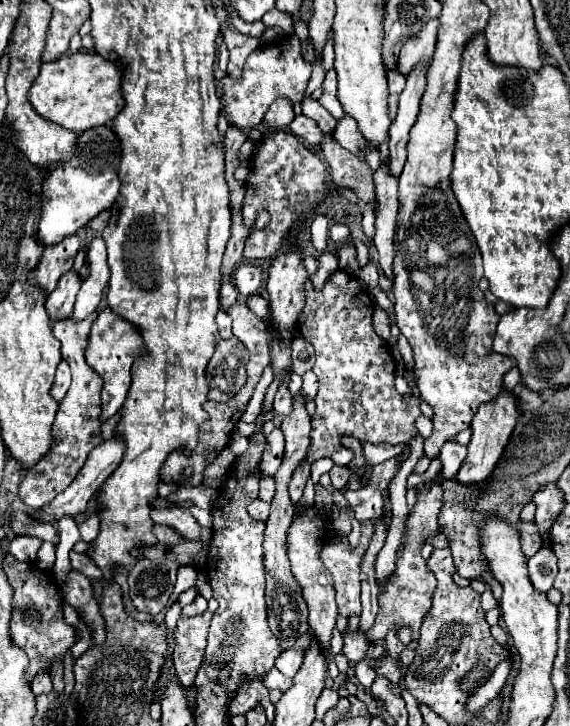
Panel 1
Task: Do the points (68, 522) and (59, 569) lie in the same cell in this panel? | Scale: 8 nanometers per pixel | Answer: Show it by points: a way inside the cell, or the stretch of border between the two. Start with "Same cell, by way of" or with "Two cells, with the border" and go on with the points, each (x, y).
Same cell, by way of (64, 546)

